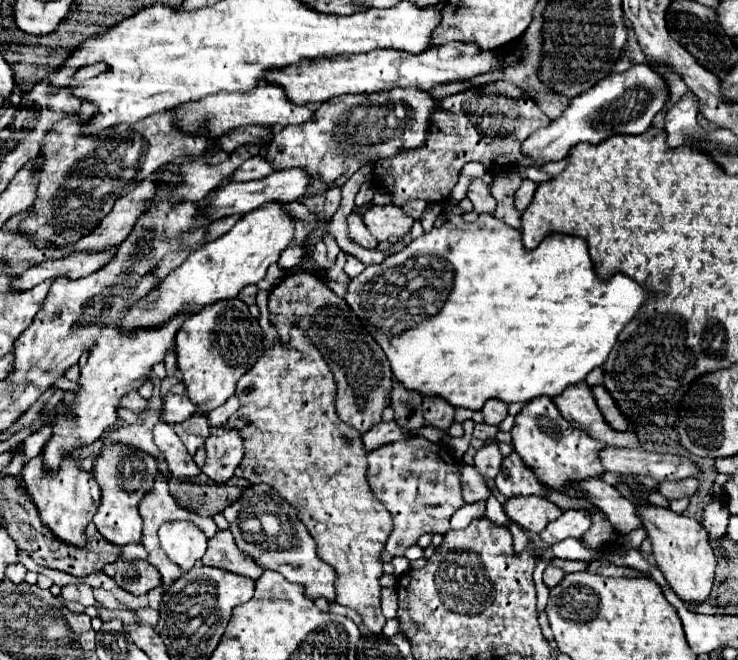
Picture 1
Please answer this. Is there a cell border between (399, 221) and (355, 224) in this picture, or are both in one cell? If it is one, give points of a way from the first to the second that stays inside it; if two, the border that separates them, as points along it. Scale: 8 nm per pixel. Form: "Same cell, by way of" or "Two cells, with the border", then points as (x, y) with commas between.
Two cells, with the border (362, 217), (364, 223), (366, 224), (366, 227), (368, 228), (368, 231), (370, 231), (370, 233), (379, 242)

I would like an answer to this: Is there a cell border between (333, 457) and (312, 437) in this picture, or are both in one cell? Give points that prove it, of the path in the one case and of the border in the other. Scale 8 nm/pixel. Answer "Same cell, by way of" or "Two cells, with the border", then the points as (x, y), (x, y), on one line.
Same cell, by way of (325, 459)

